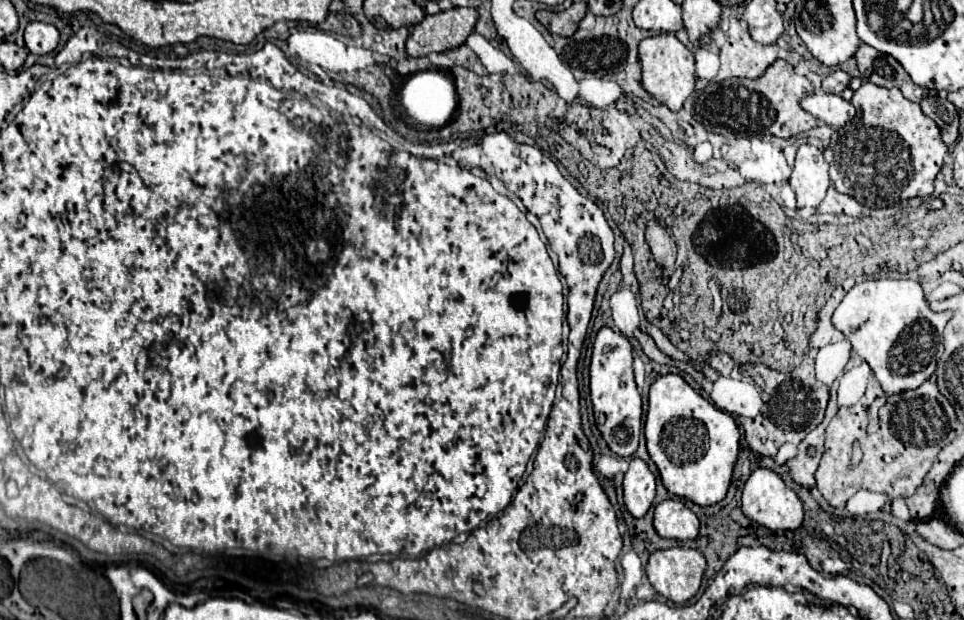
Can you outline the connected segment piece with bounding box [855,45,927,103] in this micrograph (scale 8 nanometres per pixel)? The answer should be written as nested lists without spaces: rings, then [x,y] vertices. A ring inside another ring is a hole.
[[[861,45],[855,53],[855,59],[861,75],[867,81],[887,89],[897,87],[913,103],[919,103],[927,95],[927,89],[913,85],[913,81],[909,81],[909,73],[905,73],[905,69],[889,55],[879,53],[869,45]]]

